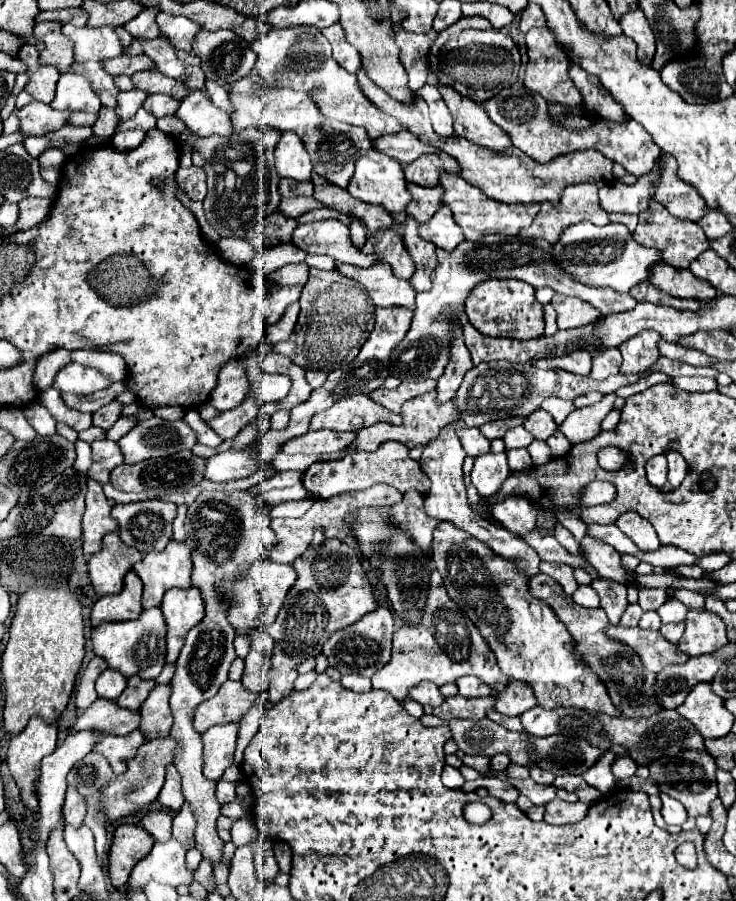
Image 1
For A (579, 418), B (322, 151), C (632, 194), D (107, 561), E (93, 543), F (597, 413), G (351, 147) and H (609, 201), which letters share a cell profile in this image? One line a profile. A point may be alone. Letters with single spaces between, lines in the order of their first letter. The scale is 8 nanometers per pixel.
A F
B G
C H
D
E

